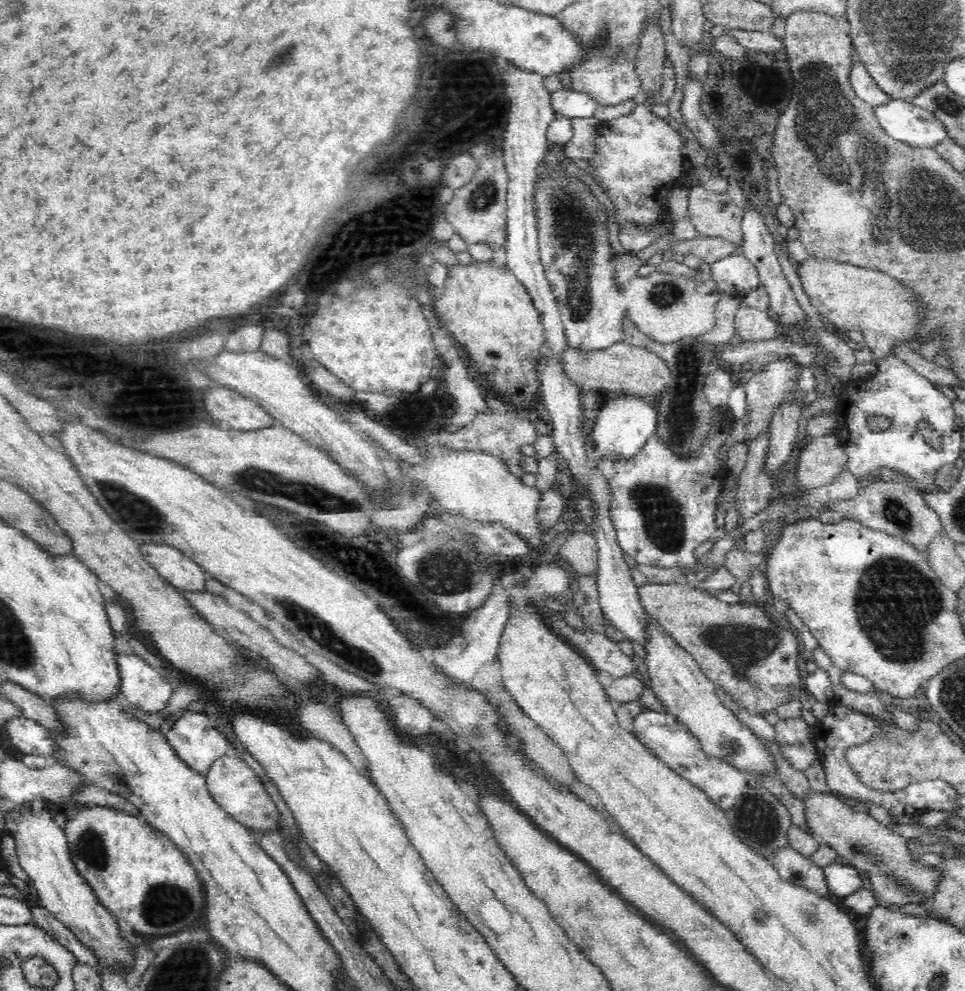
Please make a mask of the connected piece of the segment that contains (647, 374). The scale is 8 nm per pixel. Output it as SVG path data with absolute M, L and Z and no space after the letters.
M625 340L598 350L582 350L568 347L562 352L563 372L568 375L570 383L579 389L618 392L628 396L643 396L654 400L671 381L667 363L646 347L634 346Z

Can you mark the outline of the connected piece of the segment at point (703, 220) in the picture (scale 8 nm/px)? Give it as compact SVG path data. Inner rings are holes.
M700 185L688 186L690 221L697 233L743 243L741 221L744 209L738 207L727 193L709 191Z

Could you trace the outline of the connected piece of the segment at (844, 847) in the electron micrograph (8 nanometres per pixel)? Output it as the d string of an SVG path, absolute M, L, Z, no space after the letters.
M814 791L805 802L806 818L812 834L821 843L830 845L842 856L844 863L856 867L874 886L878 901L886 905L916 904L932 896L938 886L938 873L924 864L914 865L906 847L906 838L892 833L870 813L852 812L850 802L827 792Z

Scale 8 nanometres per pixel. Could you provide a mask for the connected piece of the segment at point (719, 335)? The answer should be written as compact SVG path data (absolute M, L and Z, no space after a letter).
M721 293L714 310L714 328L710 332L699 336L698 342L713 345L728 344L728 341L732 340L732 336L737 332L735 329L735 316L742 303L742 295L734 297L730 294Z

